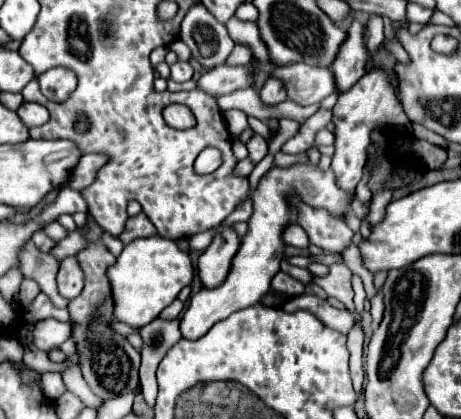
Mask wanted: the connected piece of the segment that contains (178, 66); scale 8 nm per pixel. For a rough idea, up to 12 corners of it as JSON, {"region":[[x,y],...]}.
{"region":[[187,61],[170,66],[173,81],[189,81],[193,69]]}

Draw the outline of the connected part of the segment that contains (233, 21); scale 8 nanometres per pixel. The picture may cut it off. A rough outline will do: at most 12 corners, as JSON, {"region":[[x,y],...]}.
{"region":[[229,19],[229,35],[253,49],[255,61],[269,51],[255,21]]}

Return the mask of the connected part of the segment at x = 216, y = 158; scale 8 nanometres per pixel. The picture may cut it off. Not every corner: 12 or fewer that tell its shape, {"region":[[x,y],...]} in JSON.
{"region":[[204,149],[194,162],[196,173],[215,171],[222,163],[218,149]]}

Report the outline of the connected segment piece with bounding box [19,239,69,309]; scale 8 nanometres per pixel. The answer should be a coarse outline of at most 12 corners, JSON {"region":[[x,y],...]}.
{"region":[[31,239],[21,247],[23,277],[35,279],[51,303],[65,309],[57,293],[59,261],[39,251]]}

